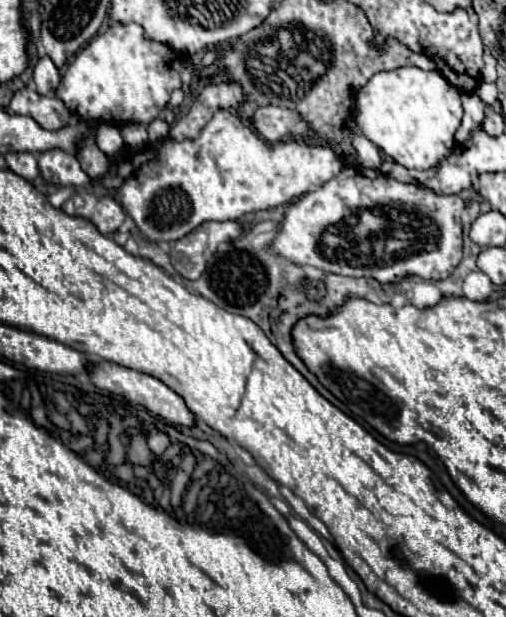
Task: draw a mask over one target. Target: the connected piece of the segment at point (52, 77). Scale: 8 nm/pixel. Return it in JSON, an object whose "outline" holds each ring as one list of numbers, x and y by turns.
{"outline":[[43,56,37,60,33,68,33,82,37,86,39,94,53,94,61,82,57,66,51,62,51,58]]}

